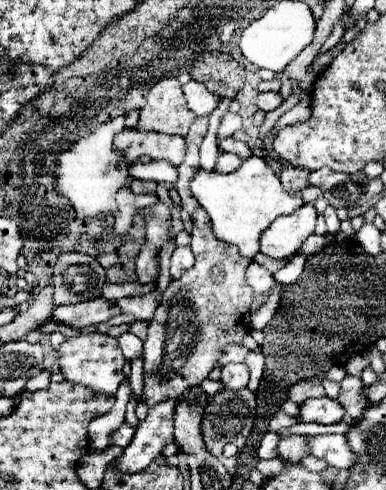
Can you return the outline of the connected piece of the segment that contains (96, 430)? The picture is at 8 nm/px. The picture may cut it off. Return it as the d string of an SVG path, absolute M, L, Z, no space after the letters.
M125 380L121 384L121 388L117 390L113 408L109 412L105 412L103 416L97 416L89 422L87 438L89 438L91 448L109 448L111 446L109 436L125 422L125 406L127 406L129 394L131 394L131 388L129 388L129 382Z

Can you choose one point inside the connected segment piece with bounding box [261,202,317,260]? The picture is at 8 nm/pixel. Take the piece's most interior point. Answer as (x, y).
(284, 237)

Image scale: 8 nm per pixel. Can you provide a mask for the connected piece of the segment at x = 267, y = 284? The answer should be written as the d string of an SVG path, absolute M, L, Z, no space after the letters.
M257 262L249 264L249 268L247 268L247 280L249 280L249 286L257 294L269 294L277 286L277 280L263 266L259 266Z

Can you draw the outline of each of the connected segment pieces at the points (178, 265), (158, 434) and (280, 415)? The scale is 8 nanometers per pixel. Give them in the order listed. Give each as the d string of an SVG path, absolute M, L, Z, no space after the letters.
M177 246L171 256L171 278L177 280L177 276L181 276L193 264L195 264L195 256L191 252L191 246Z
M165 400L153 406L147 418L137 426L131 444L115 458L113 468L121 474L141 472L163 452L163 446L173 442L173 412L177 400Z
M279 410L271 420L269 420L269 430L273 430L273 432L279 432L279 430L283 430L283 428L289 428L289 426L293 426L293 424L297 424L297 418L293 418L293 416L287 416L283 410Z

